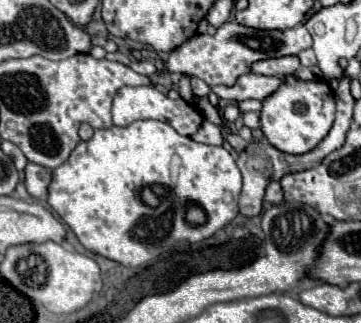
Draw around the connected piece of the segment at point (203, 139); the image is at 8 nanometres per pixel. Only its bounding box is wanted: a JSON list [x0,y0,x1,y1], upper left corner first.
[191,121,223,145]

